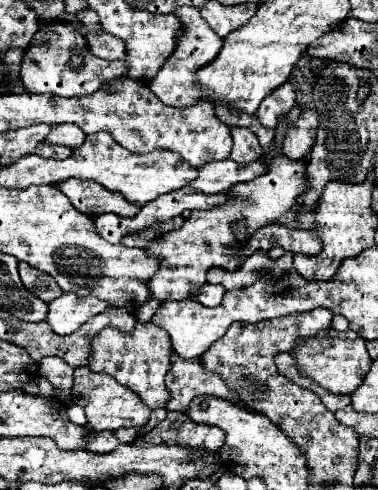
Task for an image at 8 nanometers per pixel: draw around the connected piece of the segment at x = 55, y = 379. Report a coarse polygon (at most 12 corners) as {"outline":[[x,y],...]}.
{"outline":[[61,357],[43,359],[43,377],[61,391],[73,385],[73,367]]}

